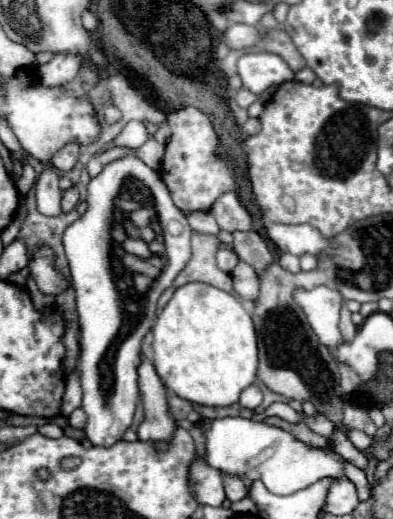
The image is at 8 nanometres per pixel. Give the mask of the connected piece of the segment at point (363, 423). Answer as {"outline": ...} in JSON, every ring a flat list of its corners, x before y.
{"outline":[[347,404,347,406,345,406,343,428,345,428,345,430,357,428,357,430,363,430,365,434,371,434,371,436,377,432,377,426,371,422,371,418,367,416,367,412,361,410,361,408,355,408,355,404]]}

